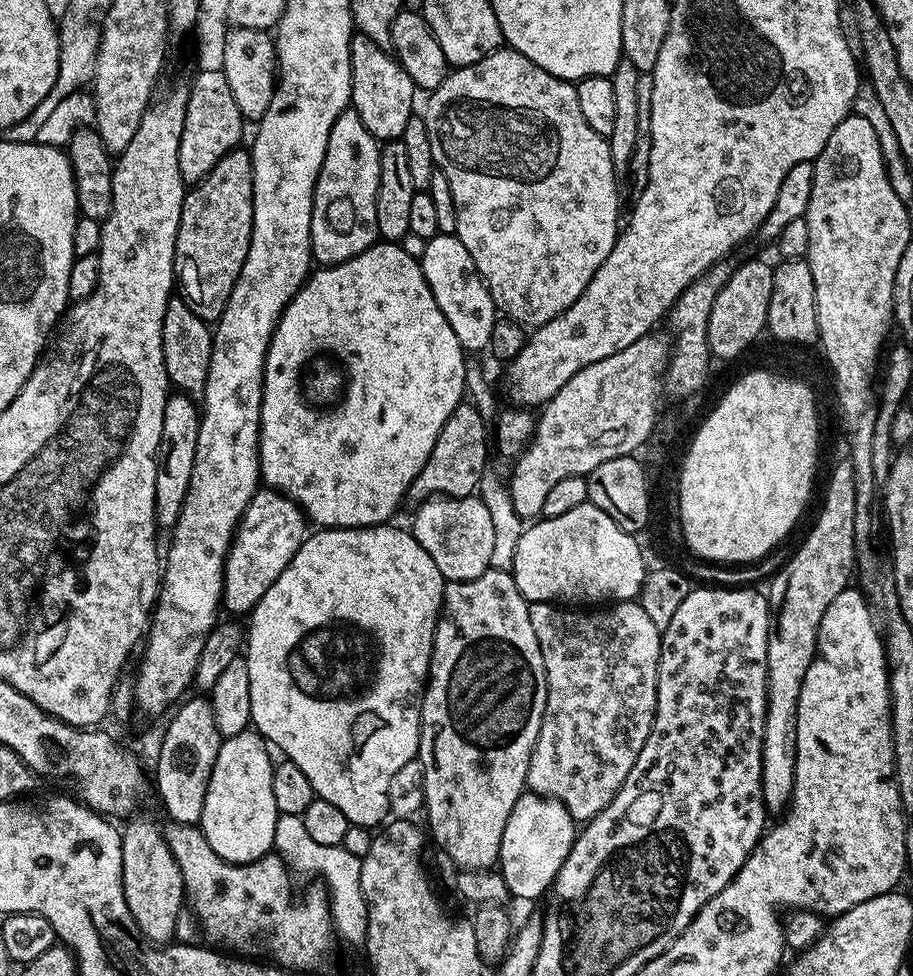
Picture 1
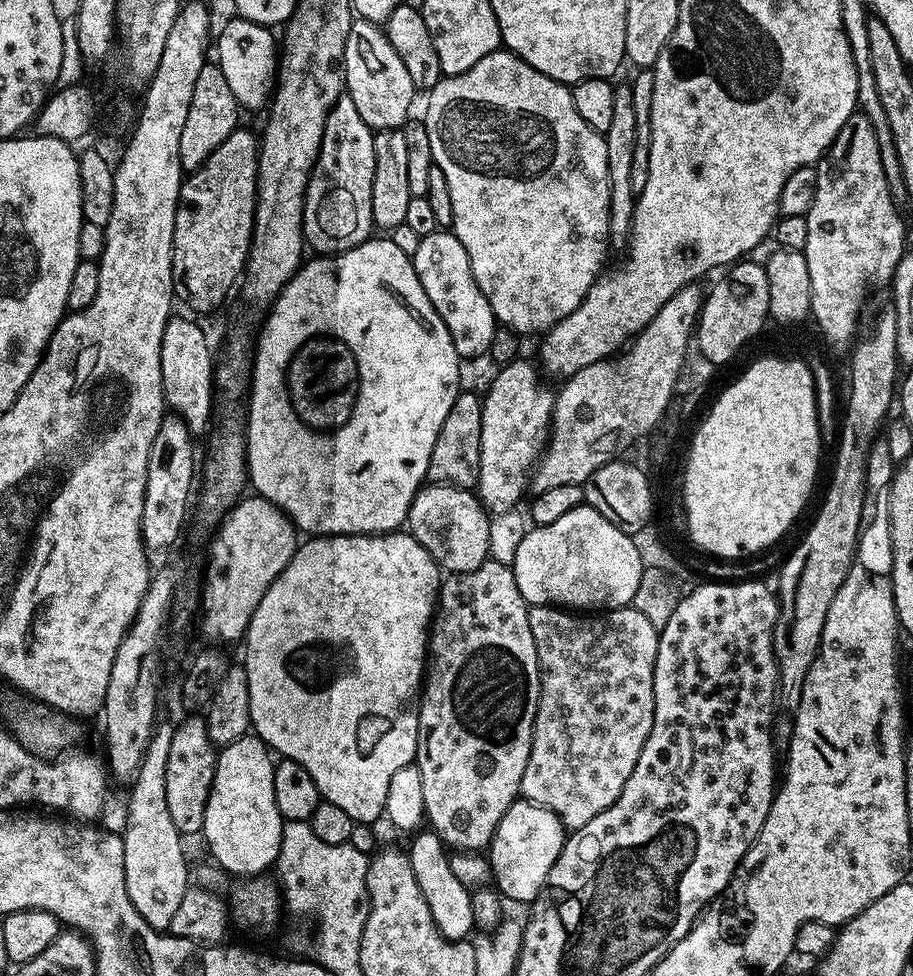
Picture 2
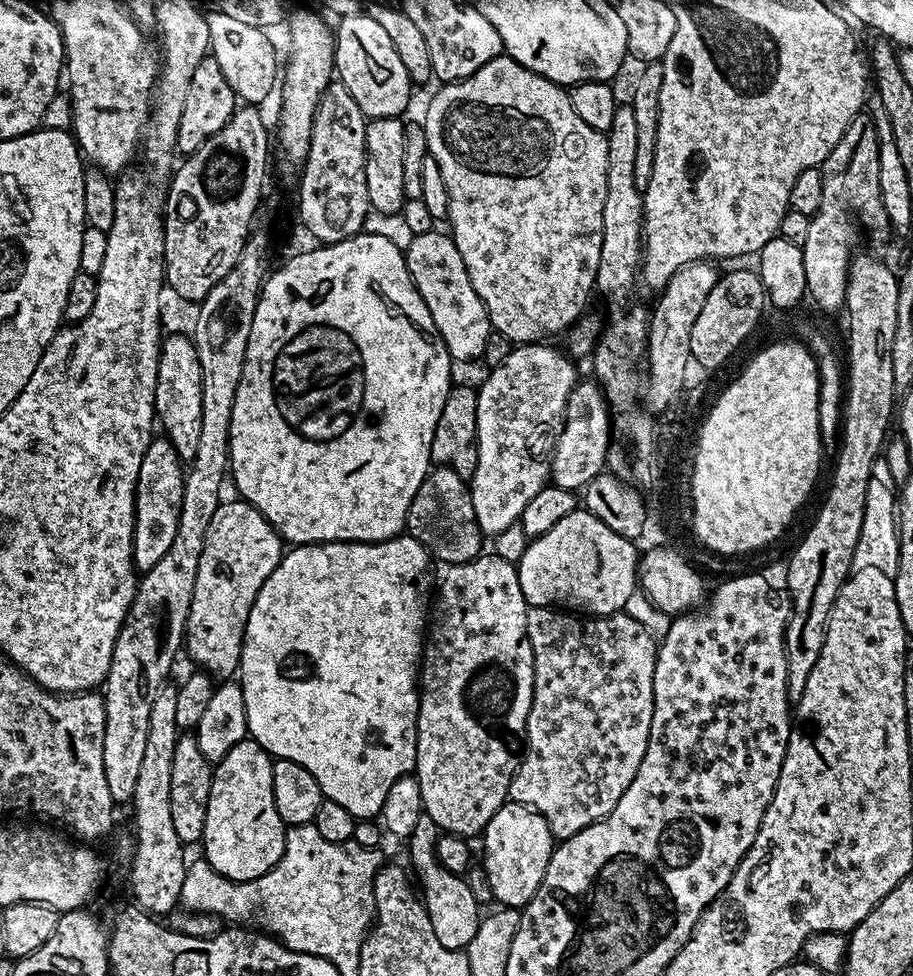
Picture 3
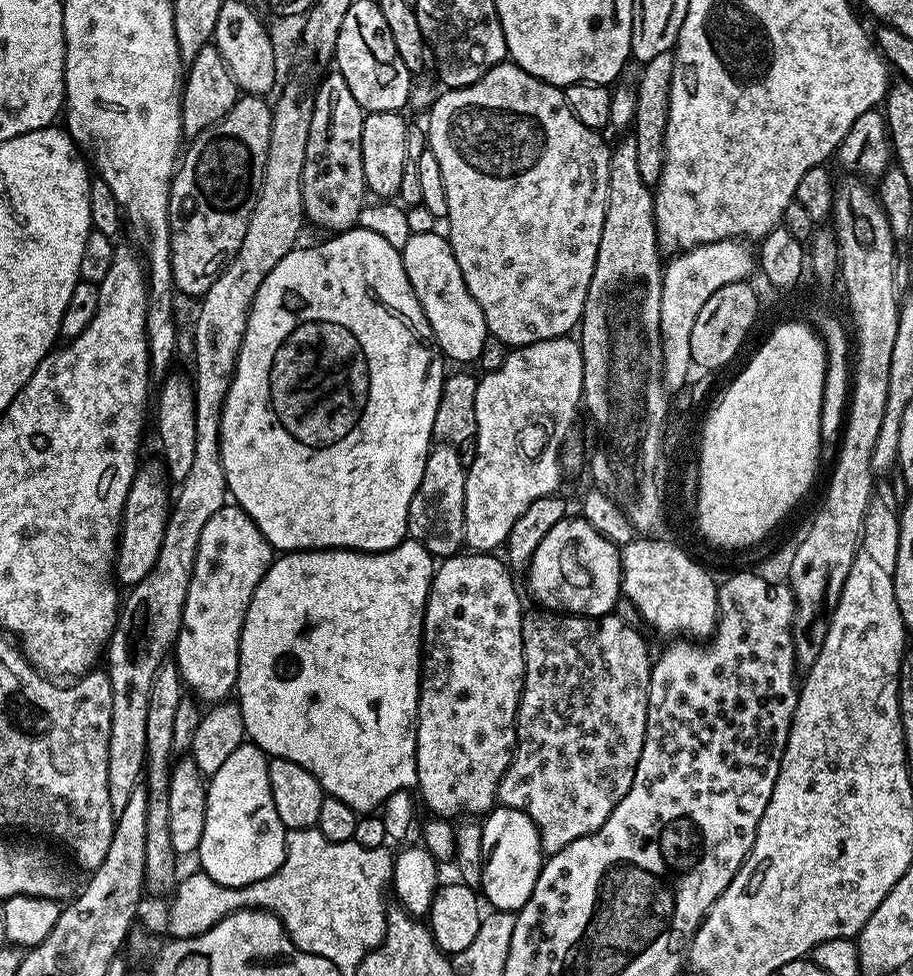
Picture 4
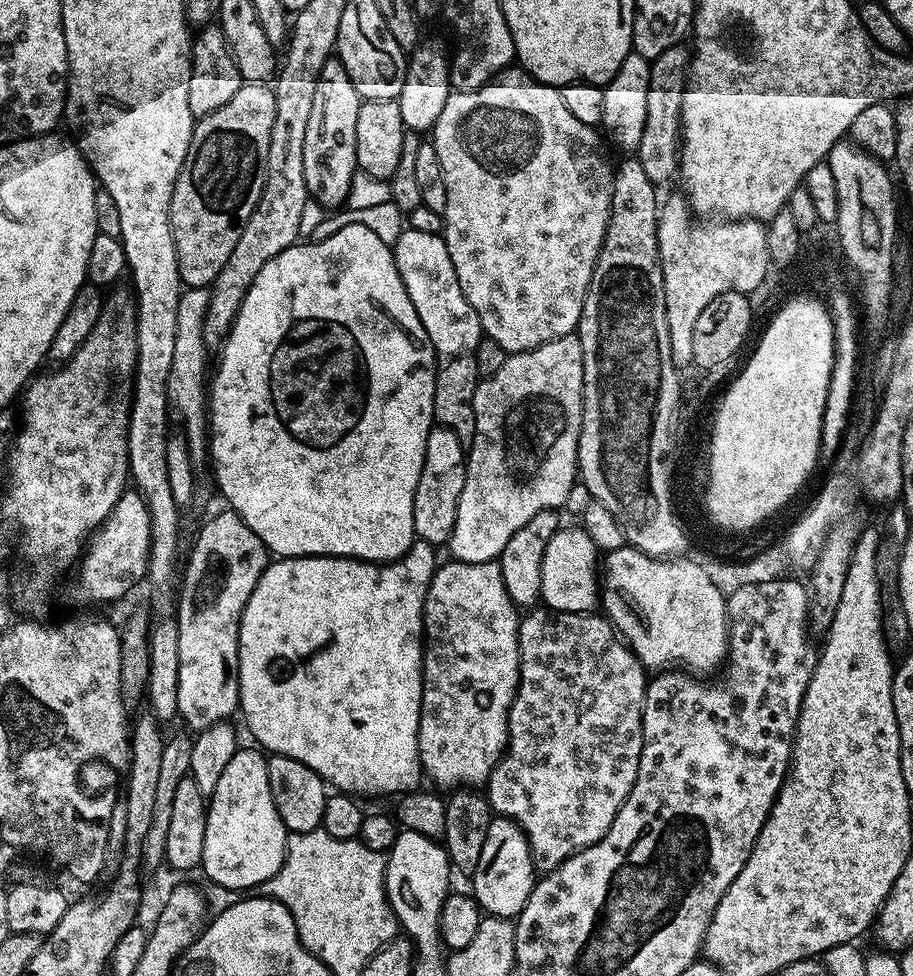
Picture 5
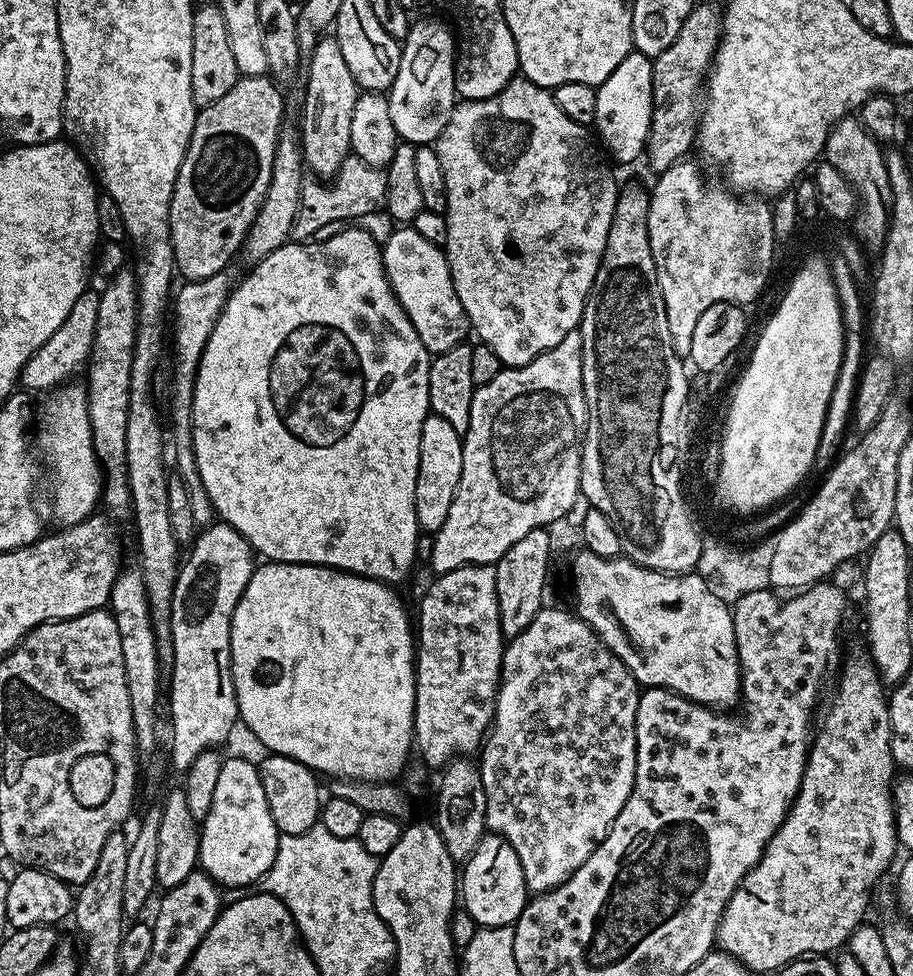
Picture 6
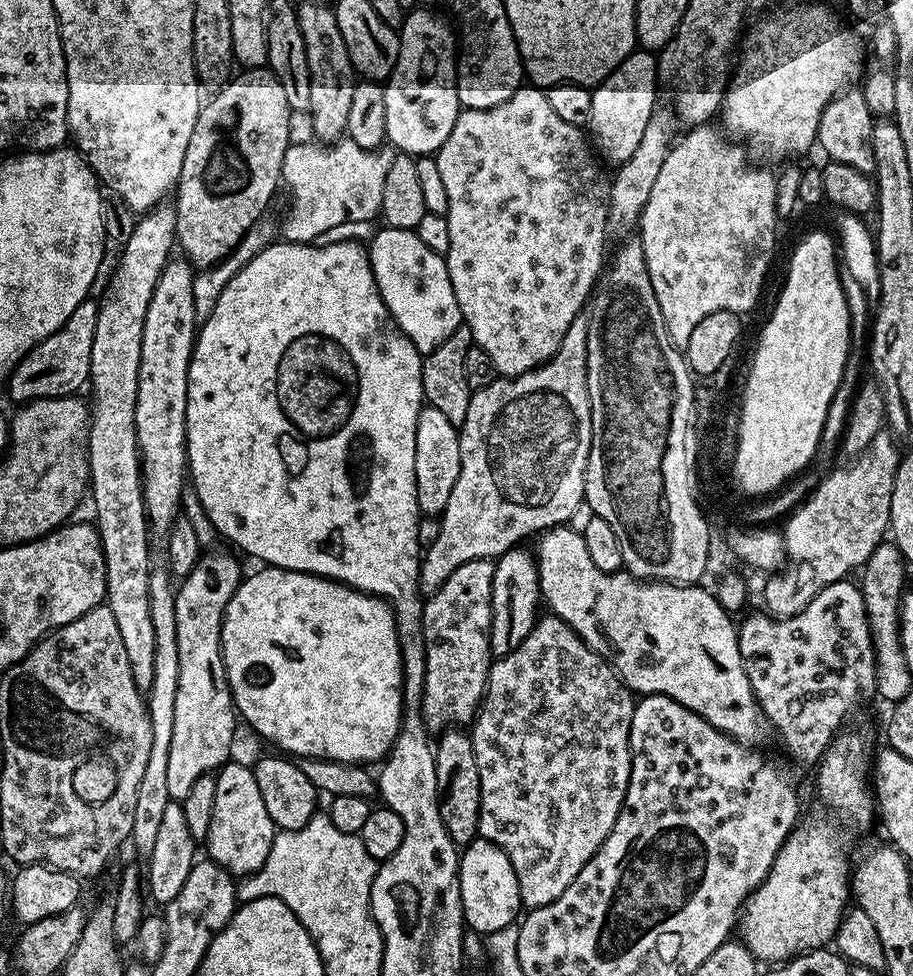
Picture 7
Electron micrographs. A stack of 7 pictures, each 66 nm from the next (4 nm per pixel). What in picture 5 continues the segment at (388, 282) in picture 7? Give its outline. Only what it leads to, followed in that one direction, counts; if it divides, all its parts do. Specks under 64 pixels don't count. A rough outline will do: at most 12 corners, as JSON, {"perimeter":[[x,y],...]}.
{"perimeter":[[405,227],[392,253],[444,358],[484,336],[443,235]]}

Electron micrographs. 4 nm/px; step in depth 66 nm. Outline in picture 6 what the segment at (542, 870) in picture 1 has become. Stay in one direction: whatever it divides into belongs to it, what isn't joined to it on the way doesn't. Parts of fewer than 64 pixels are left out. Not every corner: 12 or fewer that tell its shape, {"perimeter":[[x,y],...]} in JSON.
{"perimeter":[[485,834],[462,865],[463,911],[515,925],[530,893],[504,836]]}

